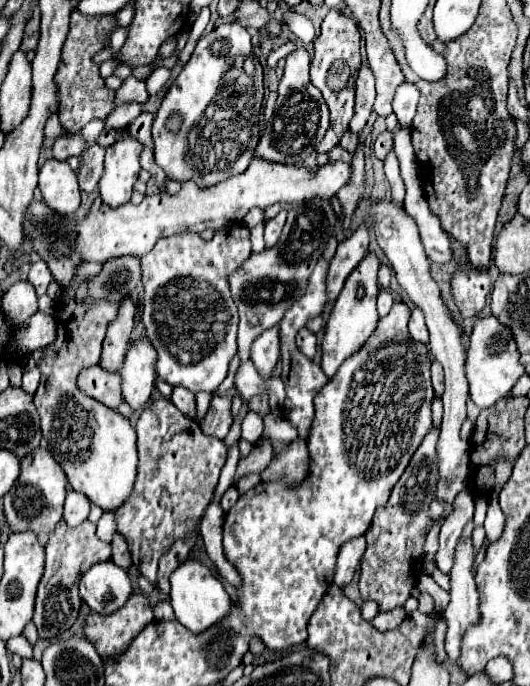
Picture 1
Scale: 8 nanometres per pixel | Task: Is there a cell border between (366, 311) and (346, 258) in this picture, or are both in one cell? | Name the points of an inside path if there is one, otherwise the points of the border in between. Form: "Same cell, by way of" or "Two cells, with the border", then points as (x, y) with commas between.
Two cells, with the border (334, 302), (338, 299), (346, 278), (360, 263), (363, 255), (366, 255), (366, 252), (371, 249)

